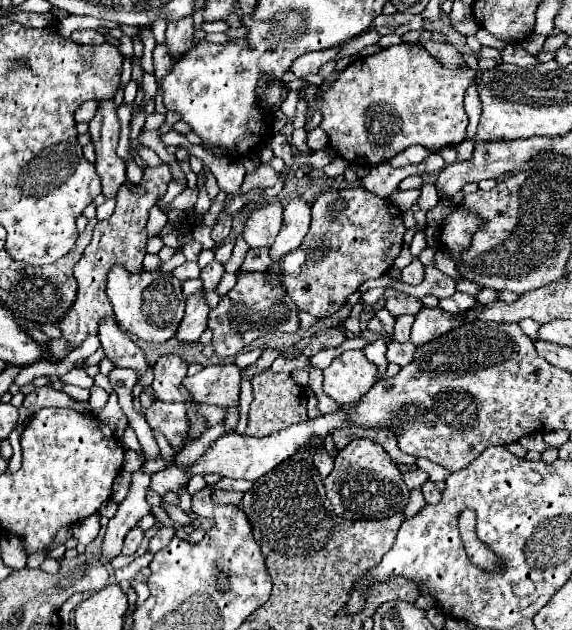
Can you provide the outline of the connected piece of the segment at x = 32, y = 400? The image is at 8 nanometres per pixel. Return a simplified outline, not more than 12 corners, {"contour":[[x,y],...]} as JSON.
{"contour":[[38,388],[24,398],[30,412],[62,406],[90,412],[90,402],[74,400],[66,392]]}

